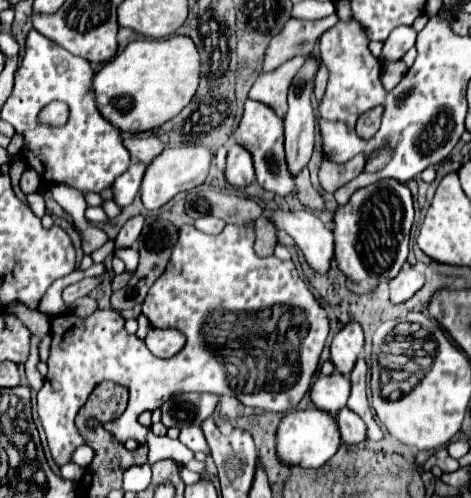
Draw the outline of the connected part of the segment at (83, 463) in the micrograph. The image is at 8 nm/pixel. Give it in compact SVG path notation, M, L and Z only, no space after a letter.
M87 445L77 447L77 449L75 449L75 455L71 455L71 457L73 457L73 461L75 461L79 467L89 467L89 463L91 463L91 459L93 459L93 449L87 447Z

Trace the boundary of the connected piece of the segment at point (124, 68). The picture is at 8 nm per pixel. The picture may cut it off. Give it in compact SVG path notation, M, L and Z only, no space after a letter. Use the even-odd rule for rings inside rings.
M175 35L169 39L143 39L129 43L113 61L105 63L93 77L93 93L95 103L103 119L111 121L119 131L125 133L143 133L147 129L155 129L163 125L167 119L173 119L195 95L199 85L199 51L189 37Z

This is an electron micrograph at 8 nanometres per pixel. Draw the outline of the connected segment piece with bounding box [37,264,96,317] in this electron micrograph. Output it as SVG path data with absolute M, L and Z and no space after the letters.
M96 264L85 271L73 271L69 273L69 275L65 275L65 277L61 277L61 279L57 279L57 281L45 291L45 295L41 297L37 311L45 313L47 317L57 317L57 315L69 313L69 307L67 307L67 305L63 303L63 299L61 299L61 291L63 291L67 285L71 285L71 283L75 283L86 277L96 277Z

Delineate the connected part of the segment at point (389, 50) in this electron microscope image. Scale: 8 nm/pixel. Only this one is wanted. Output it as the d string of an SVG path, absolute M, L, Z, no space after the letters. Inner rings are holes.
M397 27L383 43L383 51L381 51L379 61L391 63L391 61L403 59L403 55L415 45L415 35L417 33L413 31L413 27Z

